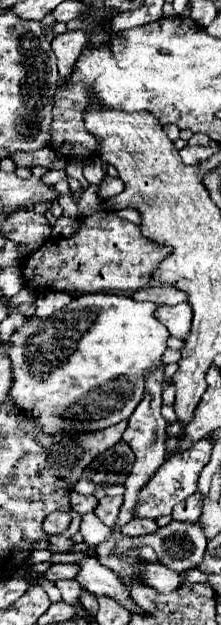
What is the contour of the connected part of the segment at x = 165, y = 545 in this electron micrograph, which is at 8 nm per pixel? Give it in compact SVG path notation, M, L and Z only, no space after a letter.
M173 520L165 528L159 528L157 532L141 536L137 540L133 538L119 540L117 554L129 554L129 550L139 544L151 546L157 552L159 562L163 566L167 566L173 572L187 572L187 570L197 568L197 564L201 564L205 556L201 554L203 538L205 536L203 536L199 522L189 524L189 522Z

